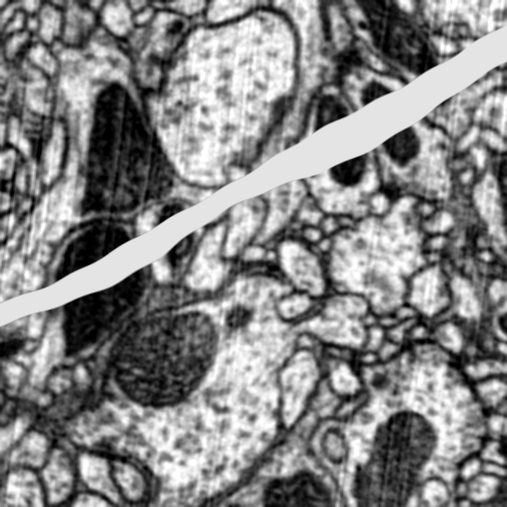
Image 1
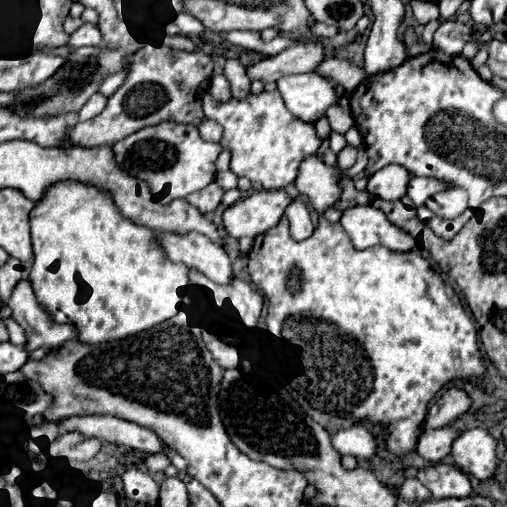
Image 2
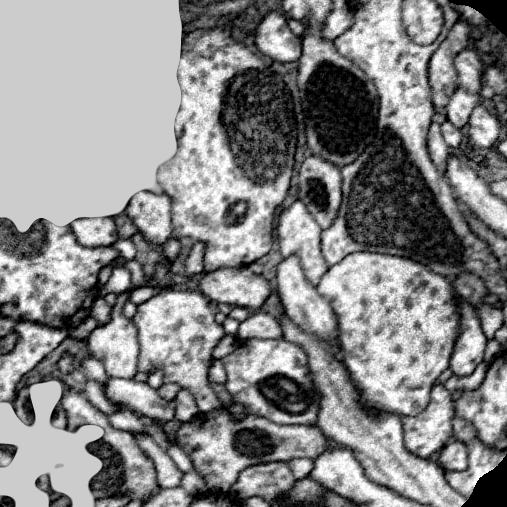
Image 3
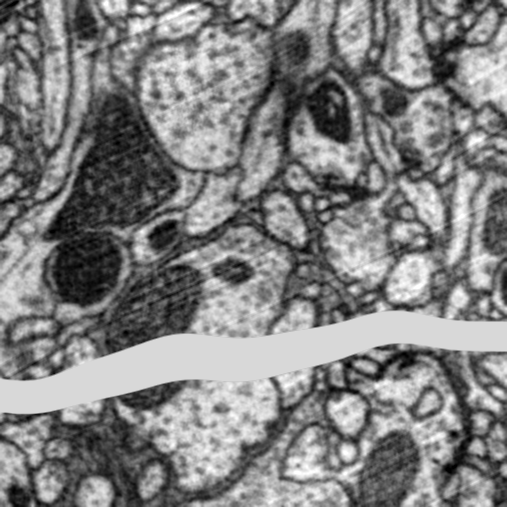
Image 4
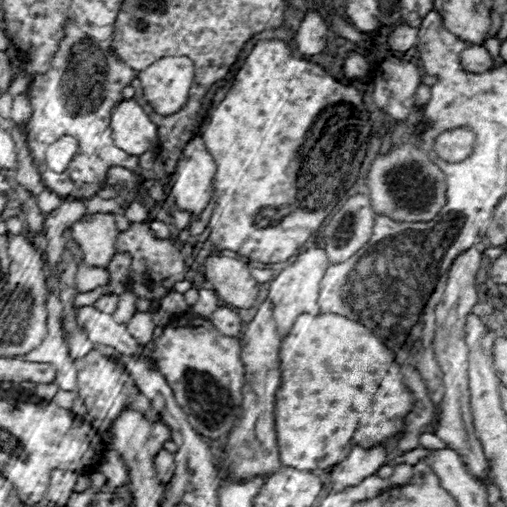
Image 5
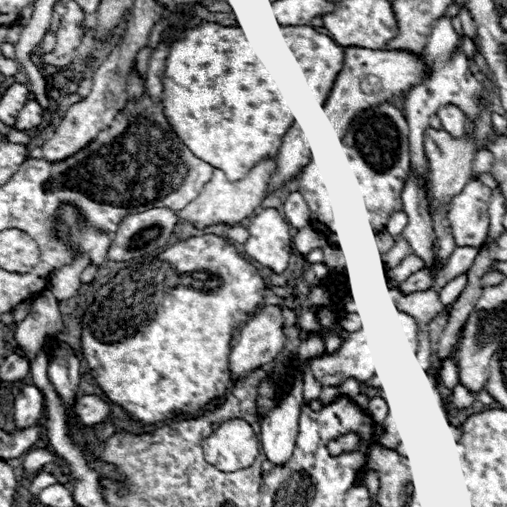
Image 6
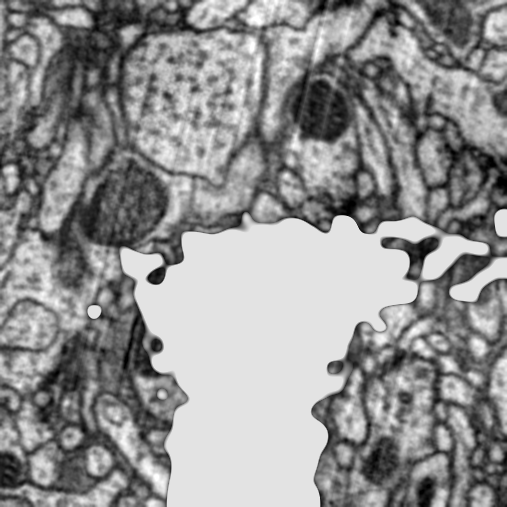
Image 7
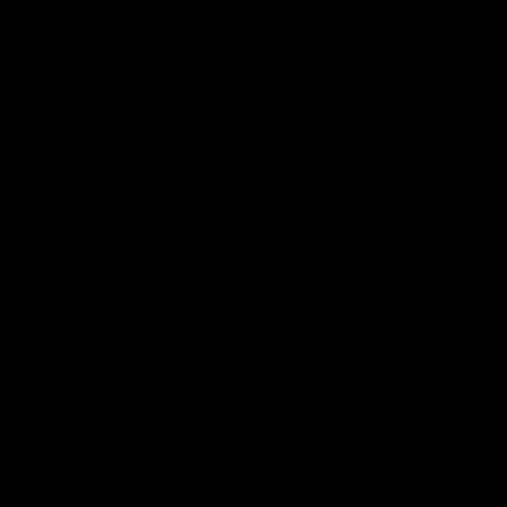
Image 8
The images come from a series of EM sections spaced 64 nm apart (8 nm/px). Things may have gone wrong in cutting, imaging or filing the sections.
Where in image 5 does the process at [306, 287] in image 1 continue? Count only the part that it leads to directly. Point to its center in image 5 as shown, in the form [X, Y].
[232, 282]

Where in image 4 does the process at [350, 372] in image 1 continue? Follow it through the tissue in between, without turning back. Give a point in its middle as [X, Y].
[348, 412]

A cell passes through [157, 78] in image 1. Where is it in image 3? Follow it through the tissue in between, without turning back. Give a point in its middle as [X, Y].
[467, 354]

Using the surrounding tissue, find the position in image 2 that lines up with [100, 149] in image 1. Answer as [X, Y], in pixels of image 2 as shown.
[138, 389]

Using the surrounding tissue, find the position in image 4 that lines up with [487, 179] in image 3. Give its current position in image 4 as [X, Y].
[39, 120]

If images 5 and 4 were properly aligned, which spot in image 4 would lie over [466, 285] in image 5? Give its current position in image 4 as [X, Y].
[50, 169]

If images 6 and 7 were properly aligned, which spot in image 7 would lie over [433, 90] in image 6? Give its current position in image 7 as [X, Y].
[361, 48]

